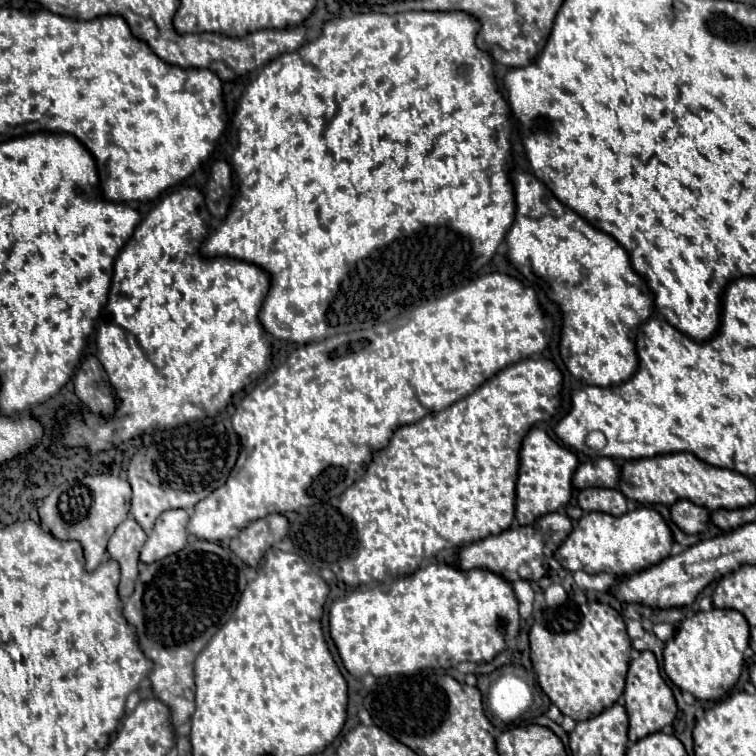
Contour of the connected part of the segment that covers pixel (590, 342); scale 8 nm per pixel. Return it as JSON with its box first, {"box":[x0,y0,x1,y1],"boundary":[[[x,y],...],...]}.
{"box":[507,174,655,388],"boundary":[[[513,174],[515,194],[517,194],[517,218],[507,234],[509,244],[509,258],[513,266],[529,280],[533,282],[533,276],[537,280],[543,280],[551,286],[551,300],[557,302],[563,310],[563,330],[561,330],[561,358],[573,378],[595,384],[599,388],[619,386],[627,382],[639,364],[635,340],[637,340],[637,328],[647,322],[655,312],[655,296],[649,290],[645,278],[637,274],[631,266],[631,258],[627,250],[609,234],[603,230],[597,230],[591,226],[585,218],[581,218],[571,208],[563,206],[553,192],[539,182],[533,174]]]}

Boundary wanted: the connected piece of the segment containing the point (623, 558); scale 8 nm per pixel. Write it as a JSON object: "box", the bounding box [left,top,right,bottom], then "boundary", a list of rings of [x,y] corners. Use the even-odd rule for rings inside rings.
{"box":[555,508,673,576],"boundary":[[[637,508],[623,516],[611,516],[603,512],[583,514],[569,538],[555,552],[555,560],[569,572],[583,570],[587,574],[615,574],[627,576],[641,572],[669,556],[673,546],[673,534],[663,516],[653,508]]]}

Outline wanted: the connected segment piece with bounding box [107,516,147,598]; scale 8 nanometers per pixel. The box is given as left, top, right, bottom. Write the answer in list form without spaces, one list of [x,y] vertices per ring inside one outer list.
[[[129,516],[123,520],[115,534],[109,540],[109,556],[119,562],[121,566],[121,582],[119,582],[119,596],[127,598],[133,592],[135,580],[139,576],[139,550],[145,544],[147,534],[145,530]]]

